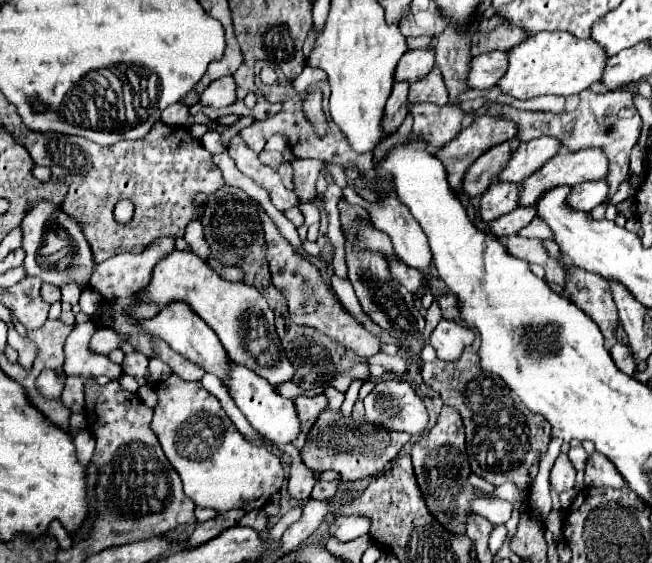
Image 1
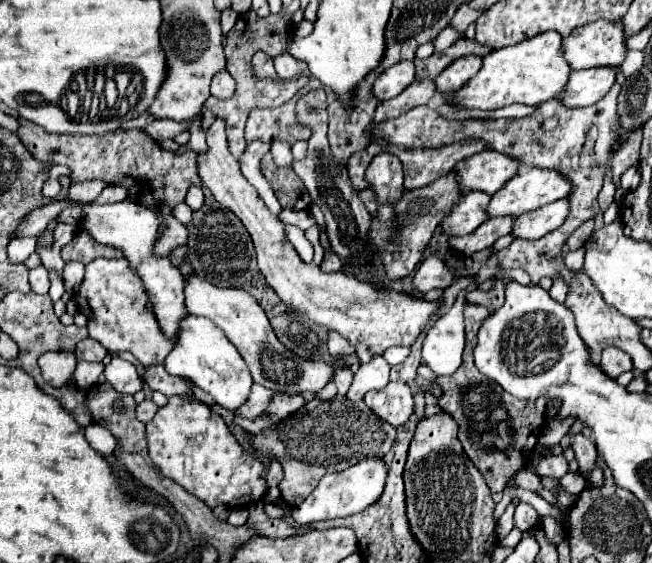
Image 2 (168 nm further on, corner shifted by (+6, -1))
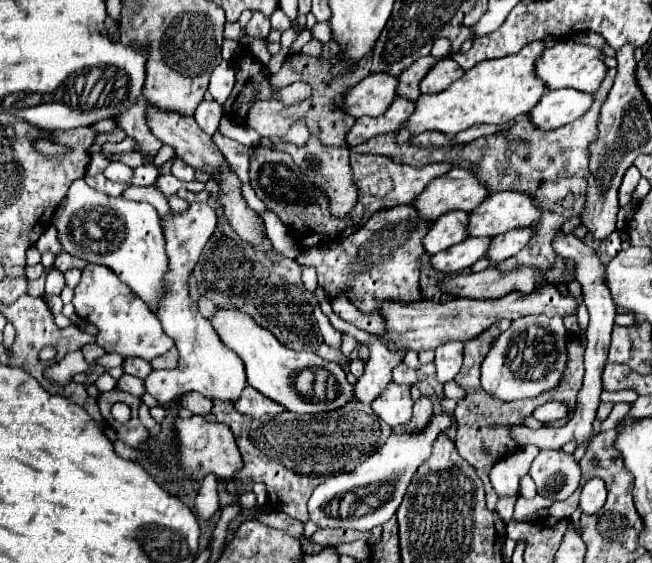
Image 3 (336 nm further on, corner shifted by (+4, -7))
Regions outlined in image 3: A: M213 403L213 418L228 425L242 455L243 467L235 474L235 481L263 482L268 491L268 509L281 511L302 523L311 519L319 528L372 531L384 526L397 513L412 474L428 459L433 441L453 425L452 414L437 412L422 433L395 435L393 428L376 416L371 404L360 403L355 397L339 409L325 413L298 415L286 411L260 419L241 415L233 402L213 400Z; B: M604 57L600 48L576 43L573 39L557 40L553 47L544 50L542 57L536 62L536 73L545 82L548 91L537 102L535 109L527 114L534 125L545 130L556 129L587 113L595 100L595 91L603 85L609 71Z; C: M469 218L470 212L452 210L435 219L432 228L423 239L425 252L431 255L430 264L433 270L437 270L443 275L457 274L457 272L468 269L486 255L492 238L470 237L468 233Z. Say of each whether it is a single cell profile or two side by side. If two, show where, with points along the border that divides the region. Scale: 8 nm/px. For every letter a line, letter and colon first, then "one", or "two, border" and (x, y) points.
A: two, border (392, 433), (369, 457), (349, 470), (324, 479), (311, 492), (306, 503), (309, 518)
B: two, border (548, 90), (570, 86), (594, 93)
C: two, border (469, 237), (450, 246), (431, 255)

